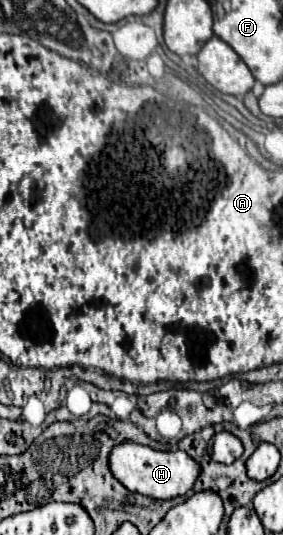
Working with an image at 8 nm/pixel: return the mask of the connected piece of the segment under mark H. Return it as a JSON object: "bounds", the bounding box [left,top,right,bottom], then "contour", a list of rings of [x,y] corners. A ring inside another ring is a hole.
{"bounds":[109,442,199,500],"contour":[[[123,442],[111,448],[109,452],[109,470],[111,474],[131,492],[139,492],[157,500],[169,500],[185,496],[199,478],[199,464],[183,450],[161,452],[137,442]]]}

